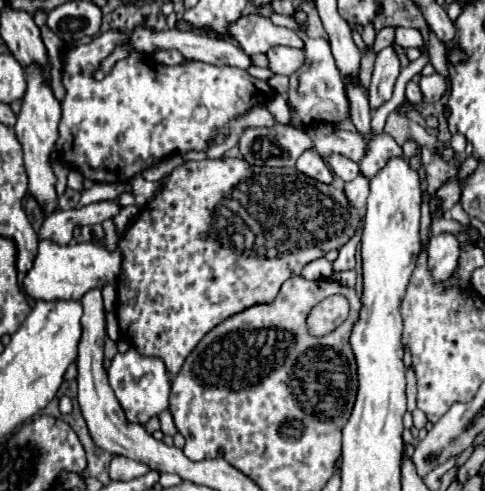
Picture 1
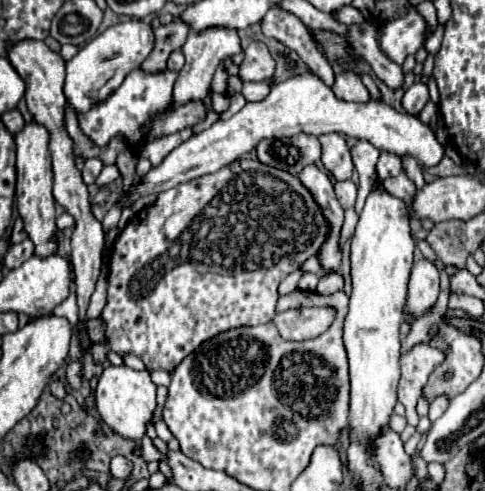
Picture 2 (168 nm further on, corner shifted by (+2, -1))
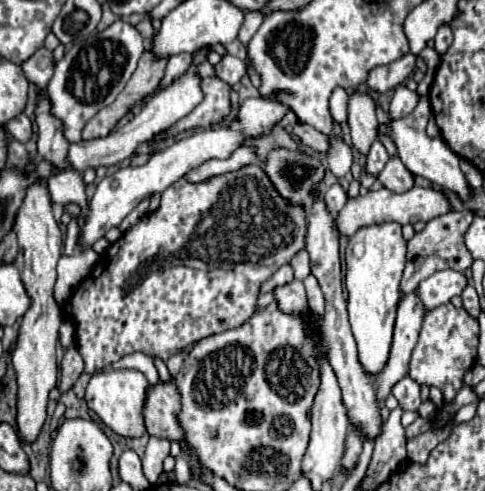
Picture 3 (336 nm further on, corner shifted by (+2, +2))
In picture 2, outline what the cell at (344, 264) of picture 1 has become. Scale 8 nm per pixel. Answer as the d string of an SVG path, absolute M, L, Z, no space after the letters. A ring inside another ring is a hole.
M360 139L352 147L352 159L354 159L354 167L356 167L358 175L360 175L360 183L362 185L366 183L366 189L358 191L358 199L356 199L356 205L354 205L356 213L362 211L368 193L378 185L378 177L376 177L376 171L374 171L378 155L380 155L380 151L370 141L364 141L364 139Z

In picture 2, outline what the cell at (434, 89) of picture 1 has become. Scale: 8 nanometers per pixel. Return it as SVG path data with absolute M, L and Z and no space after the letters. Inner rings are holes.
M414 83L410 89L406 89L404 99L402 99L402 105L404 105L406 113L418 115L428 101L430 101L428 85L426 85L426 83Z

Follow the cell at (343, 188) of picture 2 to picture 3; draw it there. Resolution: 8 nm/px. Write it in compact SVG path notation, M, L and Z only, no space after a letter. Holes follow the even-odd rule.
M334 184L334 186L330 186L330 188L324 192L326 210L328 210L330 214L338 214L338 212L344 208L346 200L348 200L348 196L346 196L346 192L342 190L340 184Z

